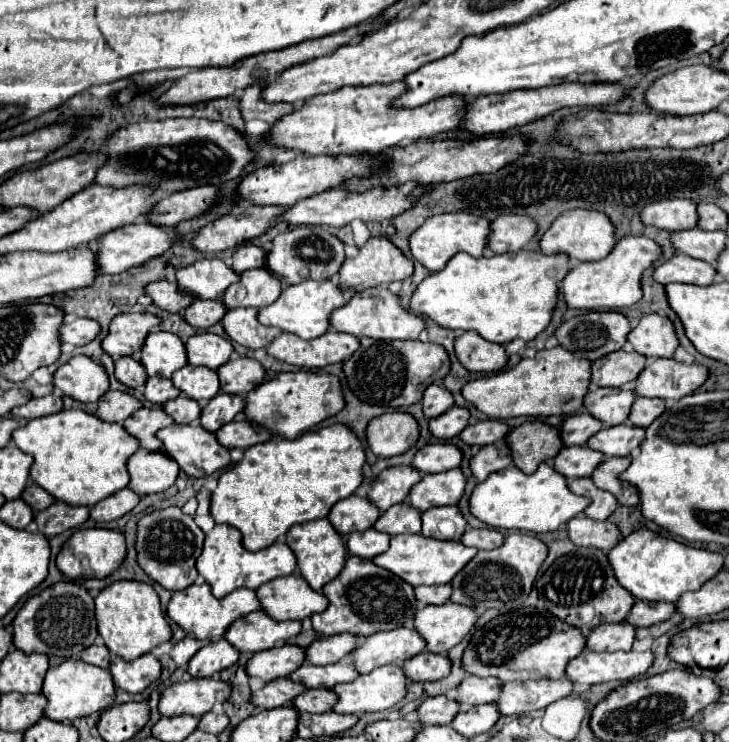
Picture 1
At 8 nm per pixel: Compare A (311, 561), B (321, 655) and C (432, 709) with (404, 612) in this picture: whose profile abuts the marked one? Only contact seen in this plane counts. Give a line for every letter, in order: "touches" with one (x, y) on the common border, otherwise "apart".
A: touches (337, 574)
B: touches (340, 633)
C: apart

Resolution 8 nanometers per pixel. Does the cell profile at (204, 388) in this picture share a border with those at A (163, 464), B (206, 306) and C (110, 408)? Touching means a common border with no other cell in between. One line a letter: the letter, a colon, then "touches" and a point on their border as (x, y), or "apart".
A: apart
B: apart
C: apart

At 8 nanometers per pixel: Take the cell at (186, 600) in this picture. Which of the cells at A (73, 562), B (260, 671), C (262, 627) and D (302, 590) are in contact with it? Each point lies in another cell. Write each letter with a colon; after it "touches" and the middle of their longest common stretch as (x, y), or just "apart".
A: apart
B: apart
C: touches (240, 619)
D: touches (258, 599)

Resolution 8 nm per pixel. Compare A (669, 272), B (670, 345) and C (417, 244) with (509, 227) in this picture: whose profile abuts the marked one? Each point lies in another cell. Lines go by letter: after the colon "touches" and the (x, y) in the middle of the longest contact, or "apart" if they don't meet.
A: apart
B: apart
C: touches (488, 236)

